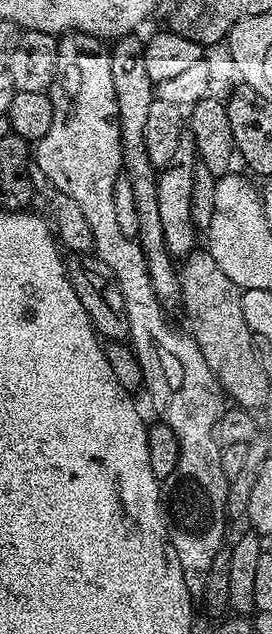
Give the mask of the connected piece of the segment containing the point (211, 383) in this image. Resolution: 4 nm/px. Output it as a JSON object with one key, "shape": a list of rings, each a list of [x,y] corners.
{"shape":[[[67,32],[58,39],[57,77],[48,91],[53,103],[53,121],[51,130],[47,130],[42,140],[36,141],[35,166],[83,210],[83,215],[91,226],[91,234],[94,235],[96,259],[112,270],[115,282],[119,282],[119,290],[123,293],[123,306],[127,310],[129,327],[128,343],[141,367],[144,391],[149,391],[149,400],[157,411],[156,419],[171,426],[171,430],[175,430],[175,438],[179,438],[179,462],[164,489],[163,507],[169,526],[169,541],[171,546],[175,546],[175,554],[183,566],[187,590],[195,598],[201,598],[205,595],[205,579],[211,570],[211,562],[215,562],[215,554],[219,554],[219,550],[226,543],[225,522],[227,523],[227,500],[231,480],[223,470],[223,449],[216,444],[213,435],[215,424],[219,422],[223,411],[223,393],[220,382],[215,378],[215,374],[211,374],[211,366],[207,366],[203,354],[199,354],[199,346],[192,336],[188,331],[181,329],[180,332],[169,321],[170,313],[161,305],[159,298],[155,298],[151,274],[147,274],[147,262],[143,258],[141,245],[136,240],[127,238],[127,234],[123,234],[123,229],[119,227],[115,214],[115,182],[123,172],[121,119],[119,102],[115,100],[115,82],[111,78],[111,62],[104,51],[101,53],[100,46],[102,45],[96,37],[83,32]]]}

